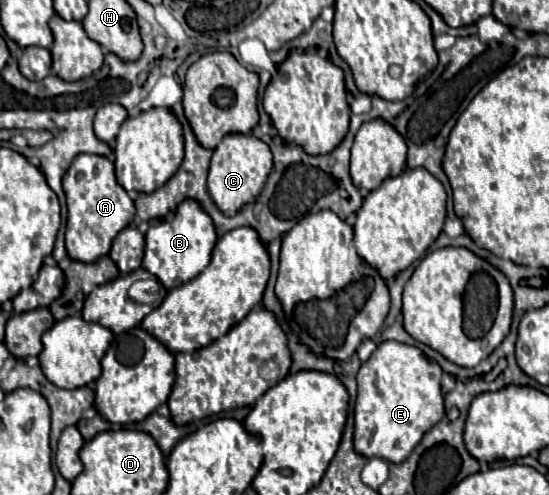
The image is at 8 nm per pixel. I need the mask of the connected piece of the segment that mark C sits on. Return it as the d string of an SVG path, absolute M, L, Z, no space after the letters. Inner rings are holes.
M242 133L226 135L214 149L214 155L210 161L208 193L214 199L216 207L226 217L232 217L244 205L254 203L260 197L270 169L272 169L272 151L264 141L260 141L254 135L242 135Z

